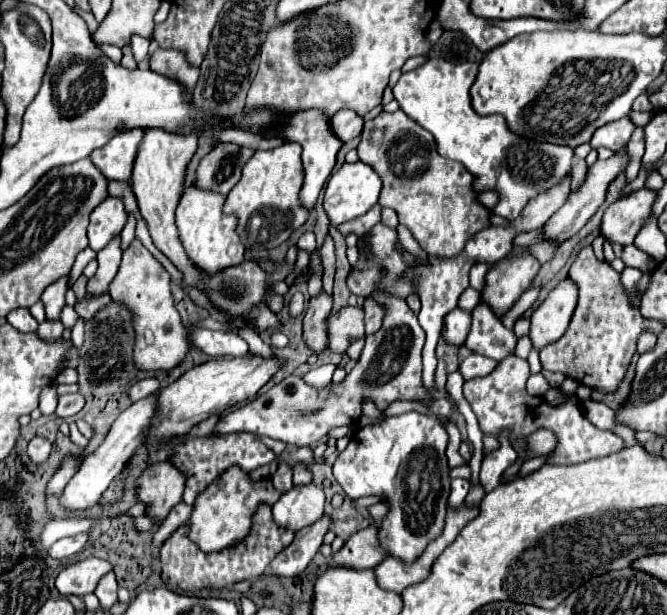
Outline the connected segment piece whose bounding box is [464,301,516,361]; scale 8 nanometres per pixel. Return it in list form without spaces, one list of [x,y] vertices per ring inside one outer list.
[[[480,301],[472,311],[472,329],[464,345],[494,361],[502,361],[516,351],[516,335],[502,325],[486,301]]]

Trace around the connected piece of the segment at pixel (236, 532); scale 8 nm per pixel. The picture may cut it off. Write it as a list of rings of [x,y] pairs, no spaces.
[[[230,467],[212,485],[208,485],[208,489],[202,495],[198,495],[198,499],[194,503],[194,511],[188,519],[188,523],[190,523],[188,537],[202,551],[224,549],[248,535],[248,529],[252,525],[250,517],[260,503],[274,505],[278,501],[278,497],[280,497],[280,493],[272,487],[270,479],[262,479],[260,483],[252,483],[242,469]]]

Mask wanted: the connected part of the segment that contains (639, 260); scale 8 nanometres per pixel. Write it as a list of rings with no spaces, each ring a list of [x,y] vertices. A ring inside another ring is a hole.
[[[626,245],[626,247],[624,247],[624,251],[622,251],[622,261],[624,261],[624,265],[642,269],[642,273],[648,271],[648,255],[646,255],[644,251],[640,251],[636,245]]]

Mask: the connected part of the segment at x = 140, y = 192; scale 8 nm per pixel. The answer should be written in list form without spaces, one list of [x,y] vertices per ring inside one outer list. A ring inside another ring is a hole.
[[[142,129],[142,133],[144,135],[138,145],[138,153],[136,153],[134,169],[132,169],[132,191],[136,195],[138,209],[148,225],[154,245],[184,273],[186,283],[192,283],[198,287],[202,281],[202,275],[186,259],[178,233],[176,233],[176,225],[174,225],[174,209],[182,197],[184,171],[196,151],[196,137],[178,137],[178,133],[166,133],[164,129]]]

